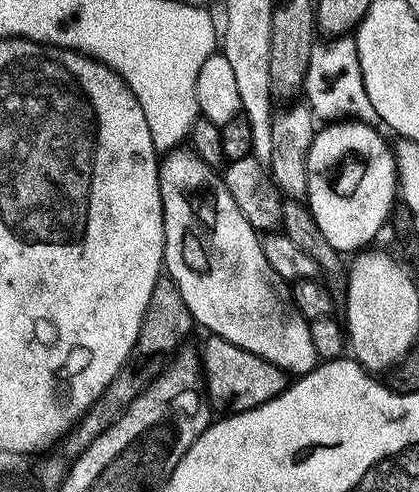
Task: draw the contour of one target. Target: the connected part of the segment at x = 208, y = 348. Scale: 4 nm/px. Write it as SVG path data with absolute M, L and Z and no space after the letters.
M214 336L201 346L201 369L207 401L224 415L240 414L273 400L289 385L289 375L277 364Z

